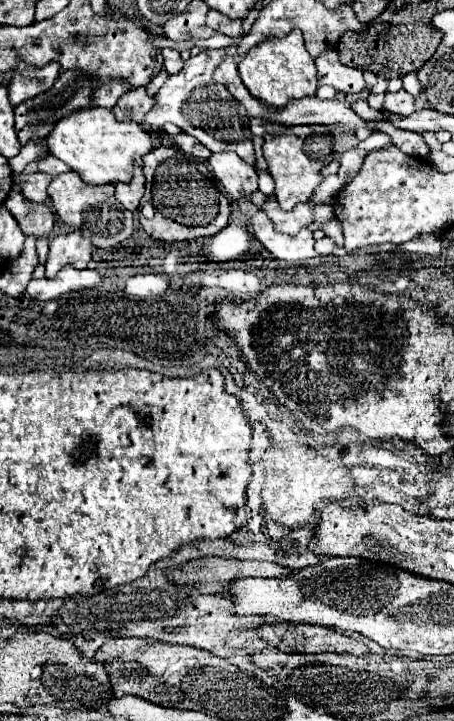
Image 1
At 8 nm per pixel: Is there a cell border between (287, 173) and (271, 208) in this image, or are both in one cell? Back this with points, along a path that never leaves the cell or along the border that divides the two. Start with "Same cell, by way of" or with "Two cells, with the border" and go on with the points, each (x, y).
Two cells, with the border (275, 196), (276, 200), (278, 201), (278, 204), (284, 210), (287, 211), (293, 210), (298, 204), (308, 203)

